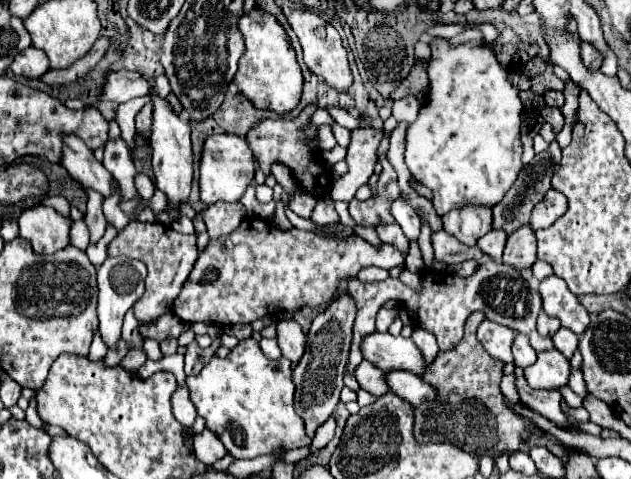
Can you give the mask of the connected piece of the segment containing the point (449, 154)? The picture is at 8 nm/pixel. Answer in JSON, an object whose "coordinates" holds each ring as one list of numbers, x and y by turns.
{"coordinates":[[438,38,432,44,432,58,428,66,430,76,430,100,420,108,416,122,408,126,406,134,406,166,410,174,432,192,432,204,436,214,448,214,464,206,496,206,508,188,514,184,522,170,522,102,518,90,508,84,508,68,500,68,490,50,480,42,466,42,450,48,448,40]]}

